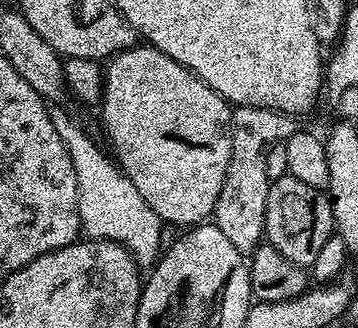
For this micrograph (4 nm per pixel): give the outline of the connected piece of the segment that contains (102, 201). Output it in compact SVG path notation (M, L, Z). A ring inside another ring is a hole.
M56 106L50 108L50 117L72 158L72 170L76 170L78 209L82 219L82 232L95 240L115 240L130 251L139 269L150 270L158 263L163 249L164 221L144 202L140 190L136 190L126 173L109 155L98 149L98 144L65 112Z

